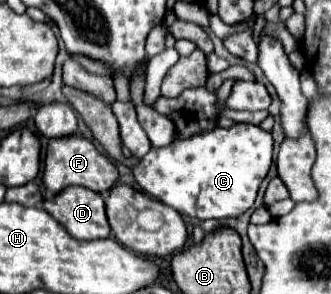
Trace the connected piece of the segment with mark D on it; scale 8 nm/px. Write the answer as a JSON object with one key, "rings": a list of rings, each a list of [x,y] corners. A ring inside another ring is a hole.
{"rings":[[[66,187],[44,201],[44,209],[80,241],[110,237],[104,197],[84,187]]]}

